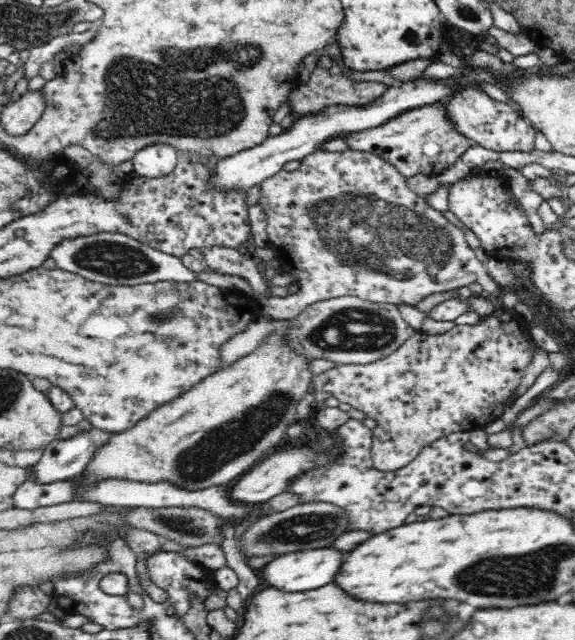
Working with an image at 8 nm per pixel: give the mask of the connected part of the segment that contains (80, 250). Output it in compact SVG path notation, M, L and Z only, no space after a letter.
M103 231L63 240L52 249L50 258L59 269L65 269L65 271L83 275L85 279L112 286L195 280L195 275L183 265L180 257L153 249L132 237L113 231Z

